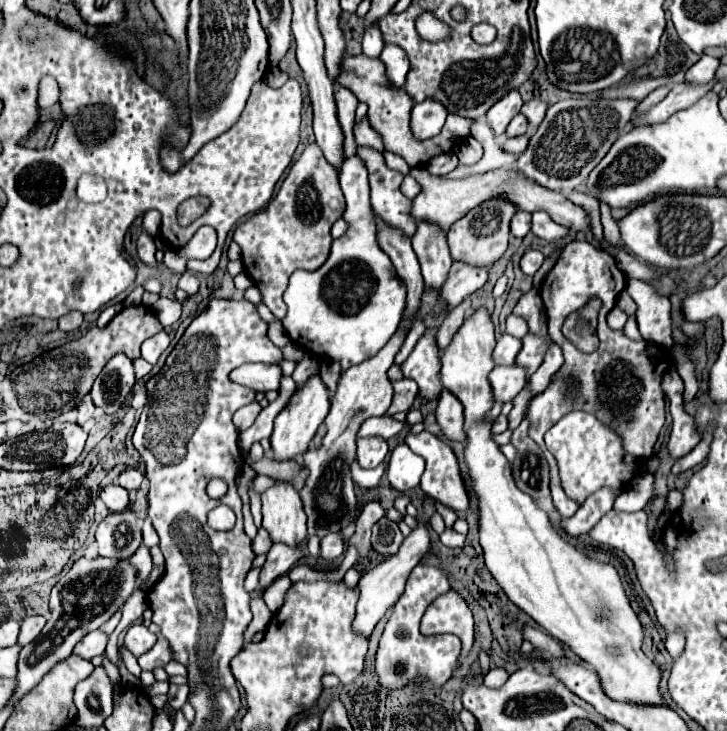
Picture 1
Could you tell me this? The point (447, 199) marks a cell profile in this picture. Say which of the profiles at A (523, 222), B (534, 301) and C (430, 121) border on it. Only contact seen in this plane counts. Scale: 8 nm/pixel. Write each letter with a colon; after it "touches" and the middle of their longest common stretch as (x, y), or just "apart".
A: touches (525, 211)
B: apart
C: apart

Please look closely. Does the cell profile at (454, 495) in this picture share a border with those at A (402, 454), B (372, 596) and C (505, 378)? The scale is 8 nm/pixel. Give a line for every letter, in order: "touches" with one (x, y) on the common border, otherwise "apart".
A: touches (418, 455)
B: touches (432, 497)
C: apart

